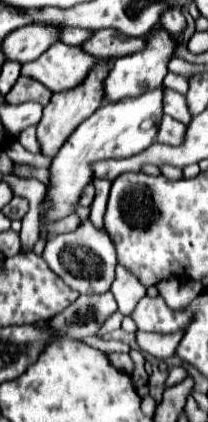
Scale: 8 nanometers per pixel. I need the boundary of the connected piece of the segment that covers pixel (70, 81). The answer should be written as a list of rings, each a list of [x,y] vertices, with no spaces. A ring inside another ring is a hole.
[[[55,43],[33,63],[25,63],[21,75],[41,81],[53,93],[61,93],[81,85],[97,63],[99,59],[85,55],[81,47]]]

